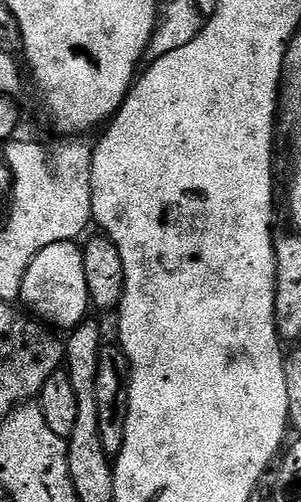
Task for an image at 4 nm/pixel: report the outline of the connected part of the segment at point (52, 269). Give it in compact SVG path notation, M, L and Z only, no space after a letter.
M63 240L40 251L30 264L30 269L26 272L26 277L20 284L21 305L41 323L49 327L70 332L77 325L87 319L87 312L90 312L89 290L86 285L86 270L83 269L83 249L79 243L71 240Z

